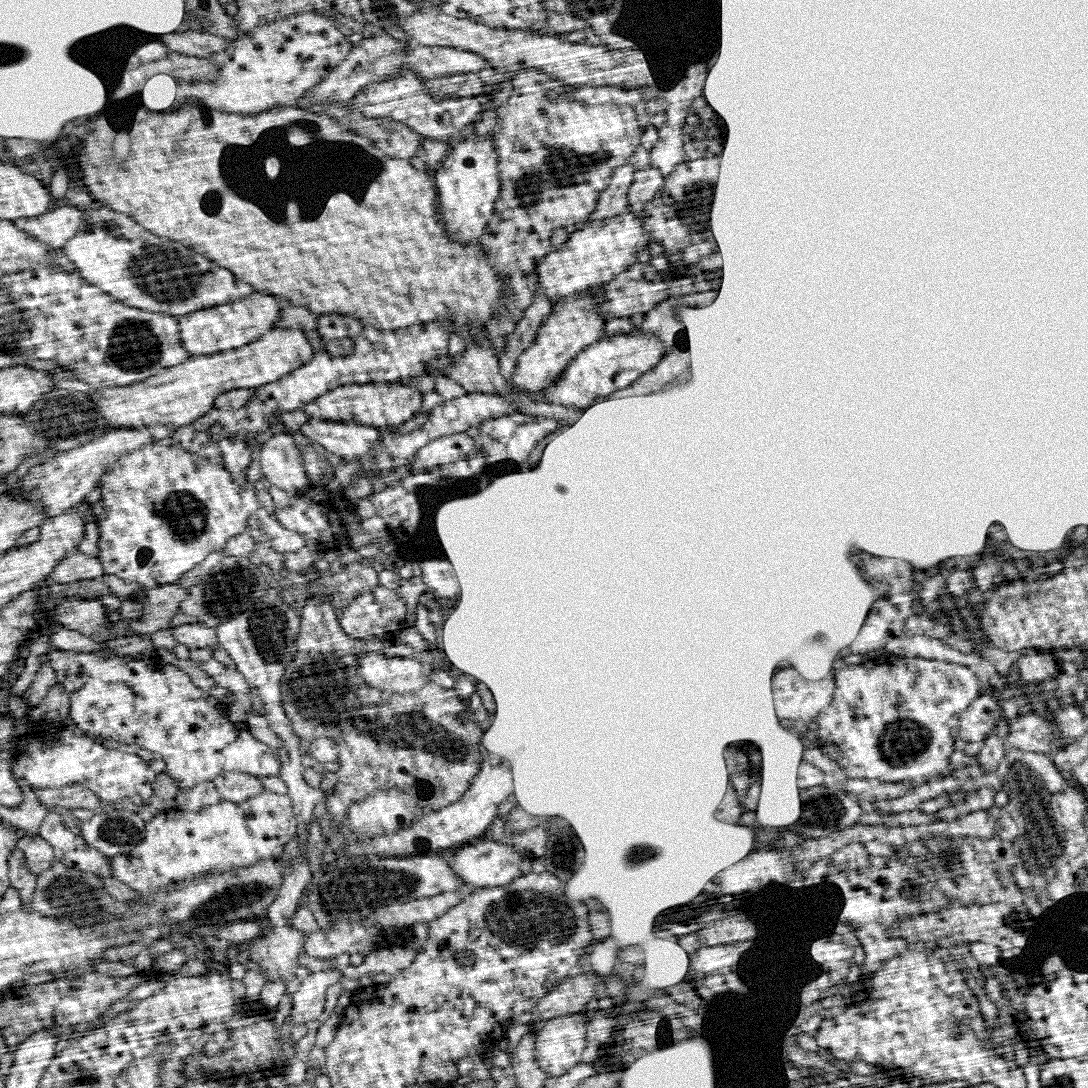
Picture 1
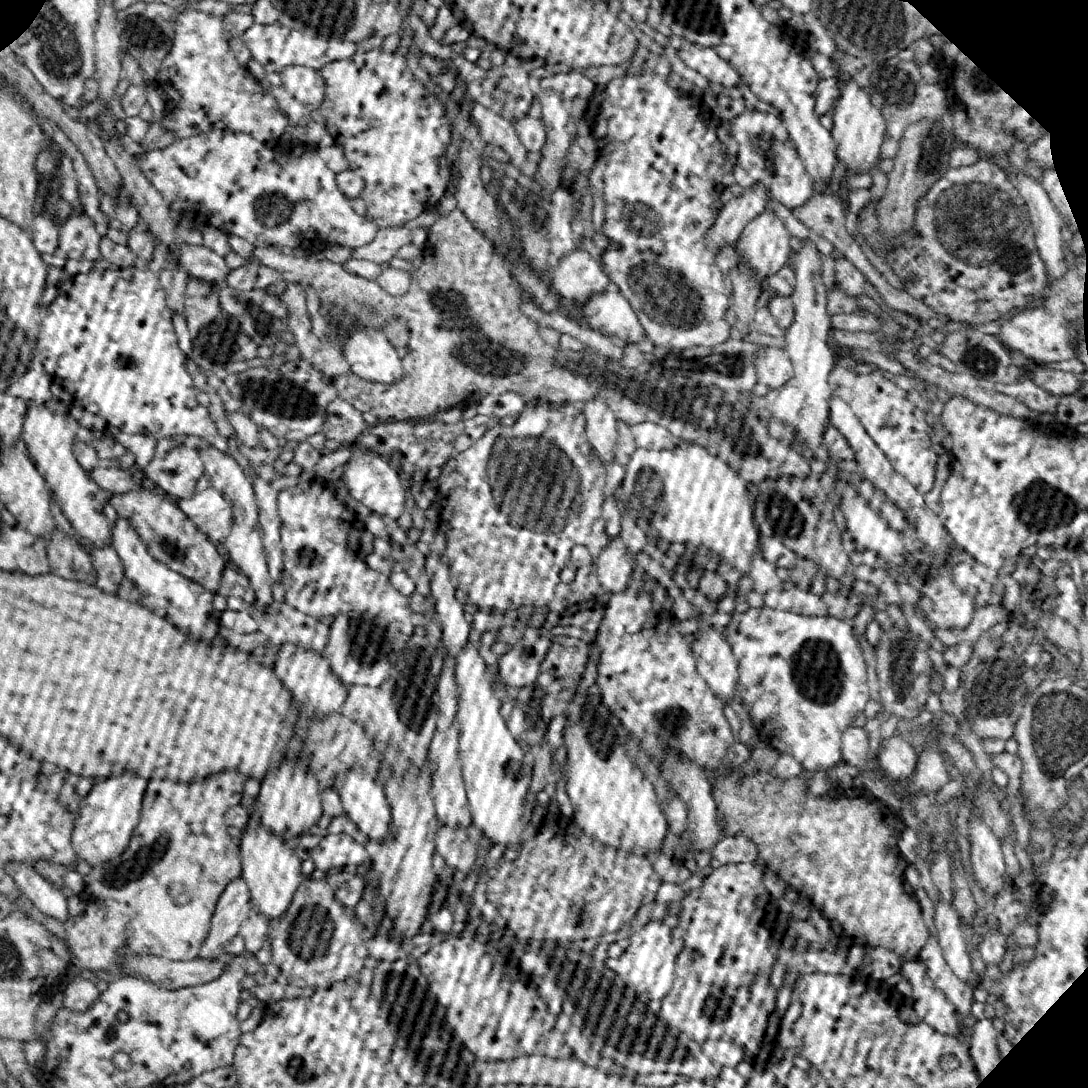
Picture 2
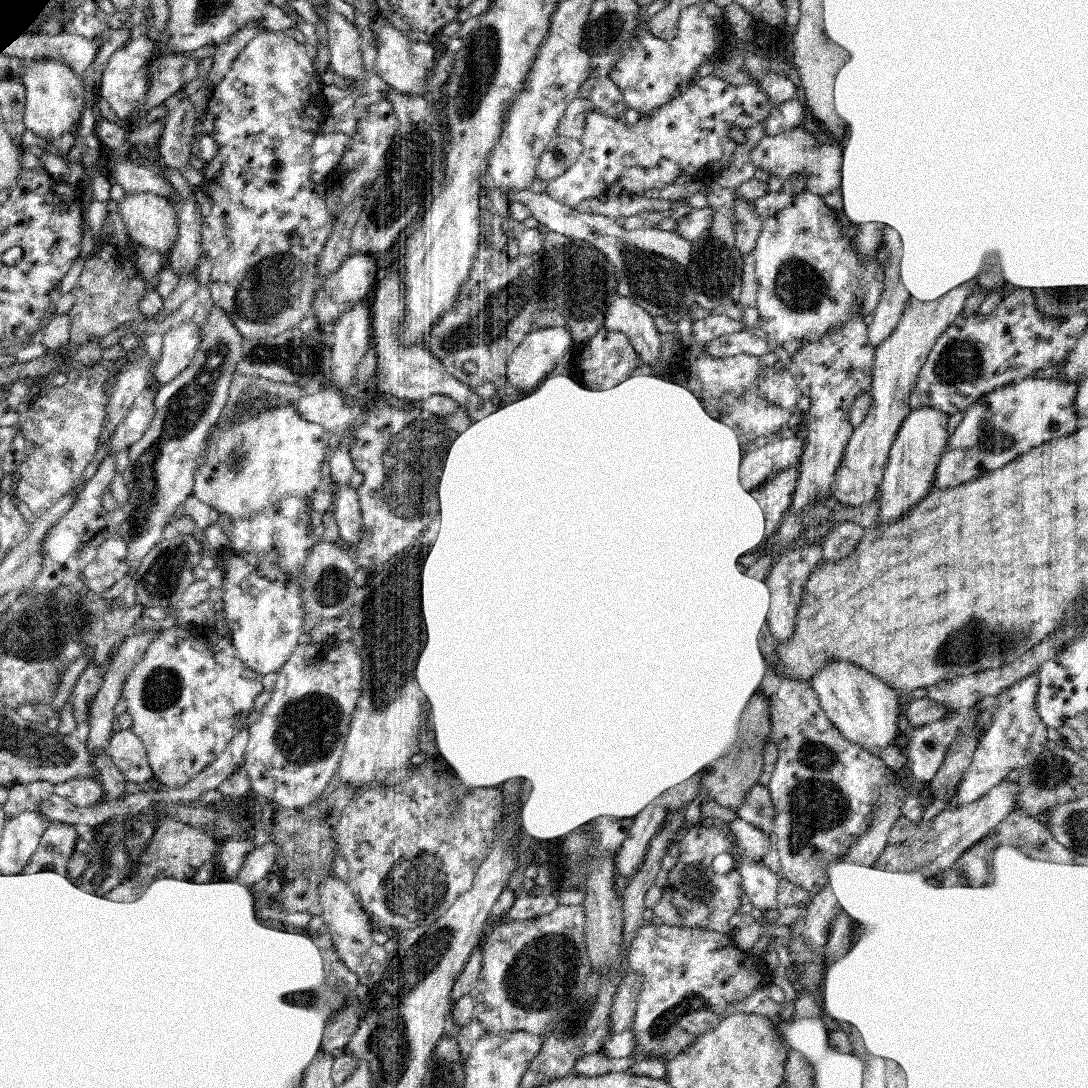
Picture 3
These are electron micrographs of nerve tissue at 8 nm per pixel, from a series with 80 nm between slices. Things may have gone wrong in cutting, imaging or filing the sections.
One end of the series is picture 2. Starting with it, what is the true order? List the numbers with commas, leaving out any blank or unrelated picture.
2, 1, 3

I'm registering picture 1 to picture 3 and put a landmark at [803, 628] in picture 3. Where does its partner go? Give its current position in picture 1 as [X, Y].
[439, 293]

